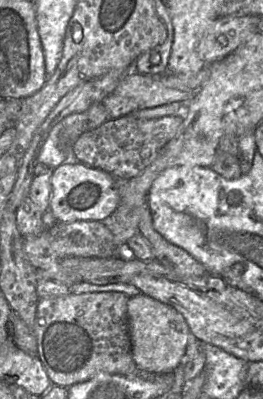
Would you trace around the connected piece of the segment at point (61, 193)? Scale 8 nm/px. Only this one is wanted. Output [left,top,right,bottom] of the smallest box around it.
[48,162,120,222]

